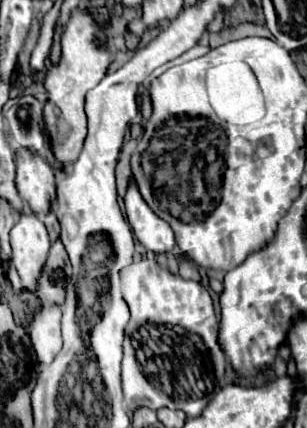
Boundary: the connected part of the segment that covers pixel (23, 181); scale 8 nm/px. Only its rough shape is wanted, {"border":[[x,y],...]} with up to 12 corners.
{"border":[[16,151],[16,189],[34,213],[56,197],[54,169],[36,151]]}

